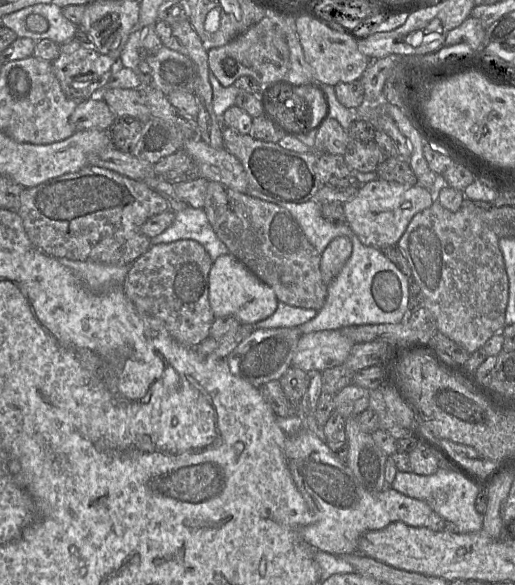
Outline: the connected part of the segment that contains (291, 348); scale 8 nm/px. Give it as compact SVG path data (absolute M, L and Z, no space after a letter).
M298 327L257 329L230 352L226 362L232 374L260 388L267 382L279 380L292 366L292 359L302 335Z

